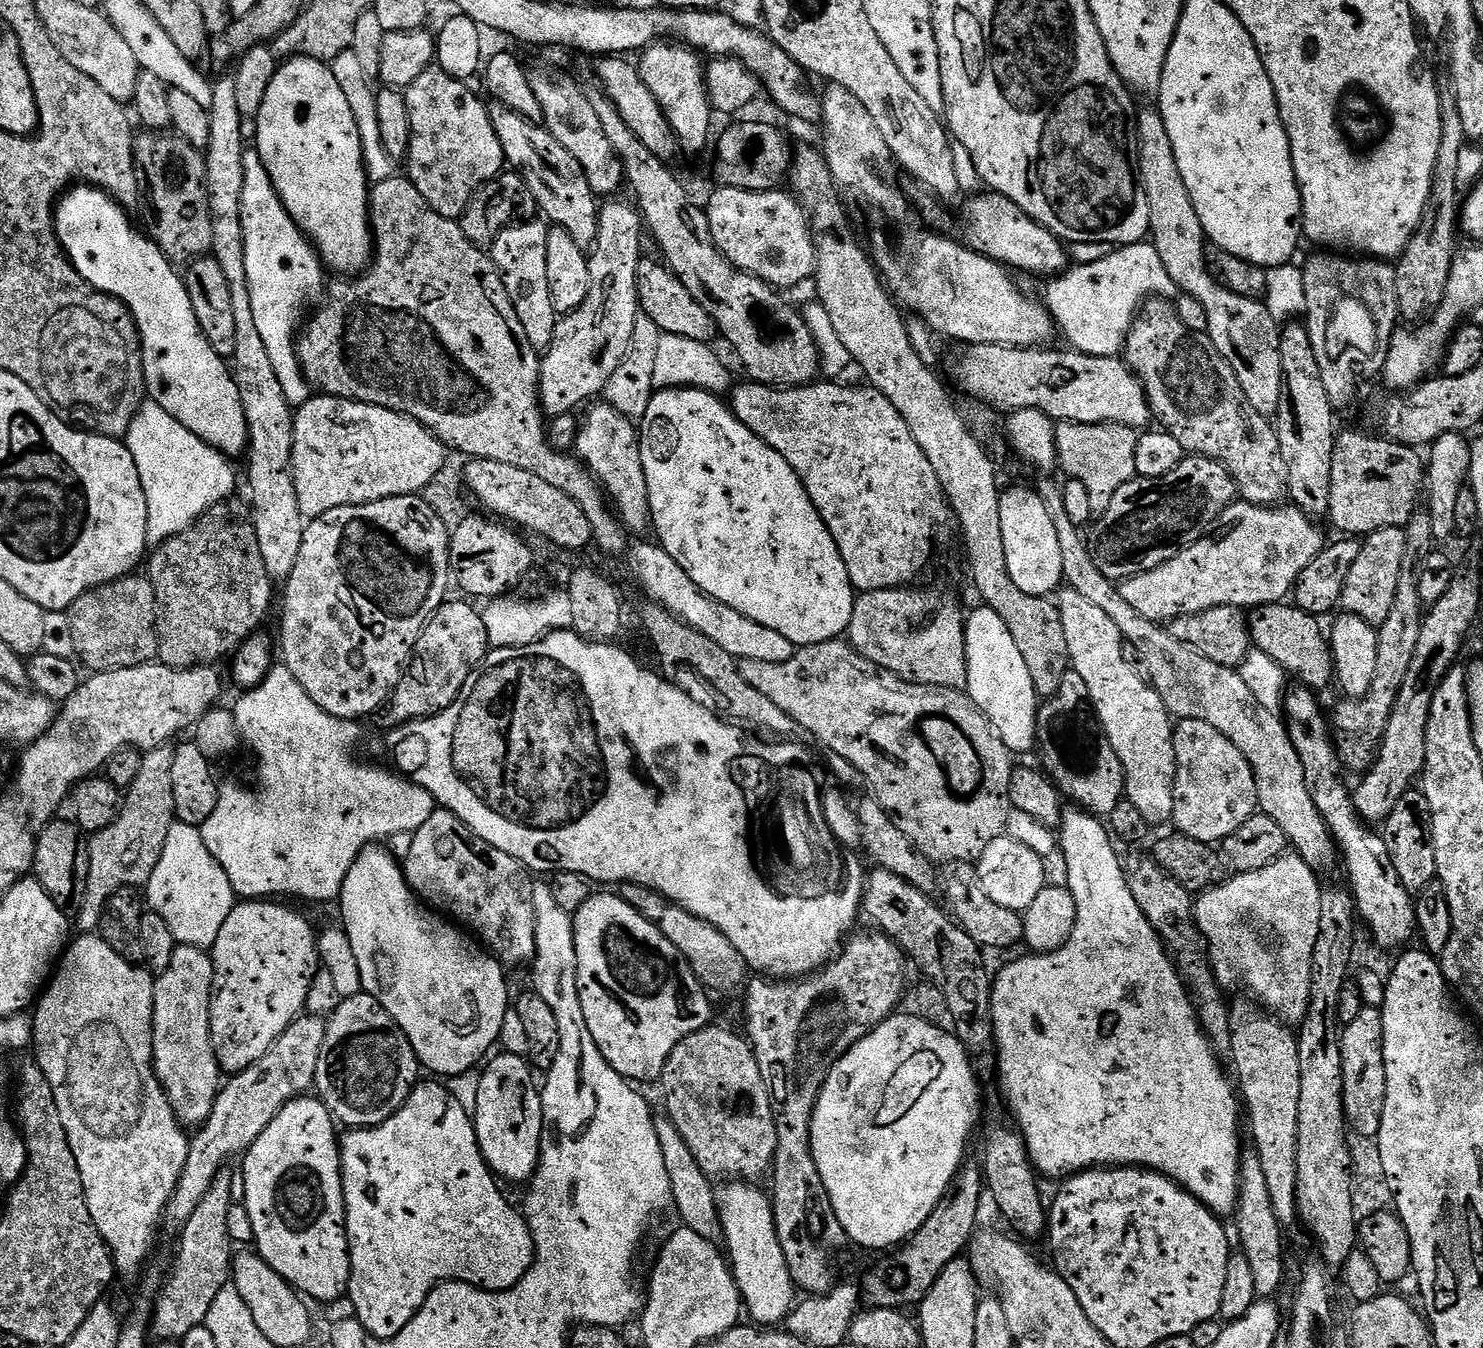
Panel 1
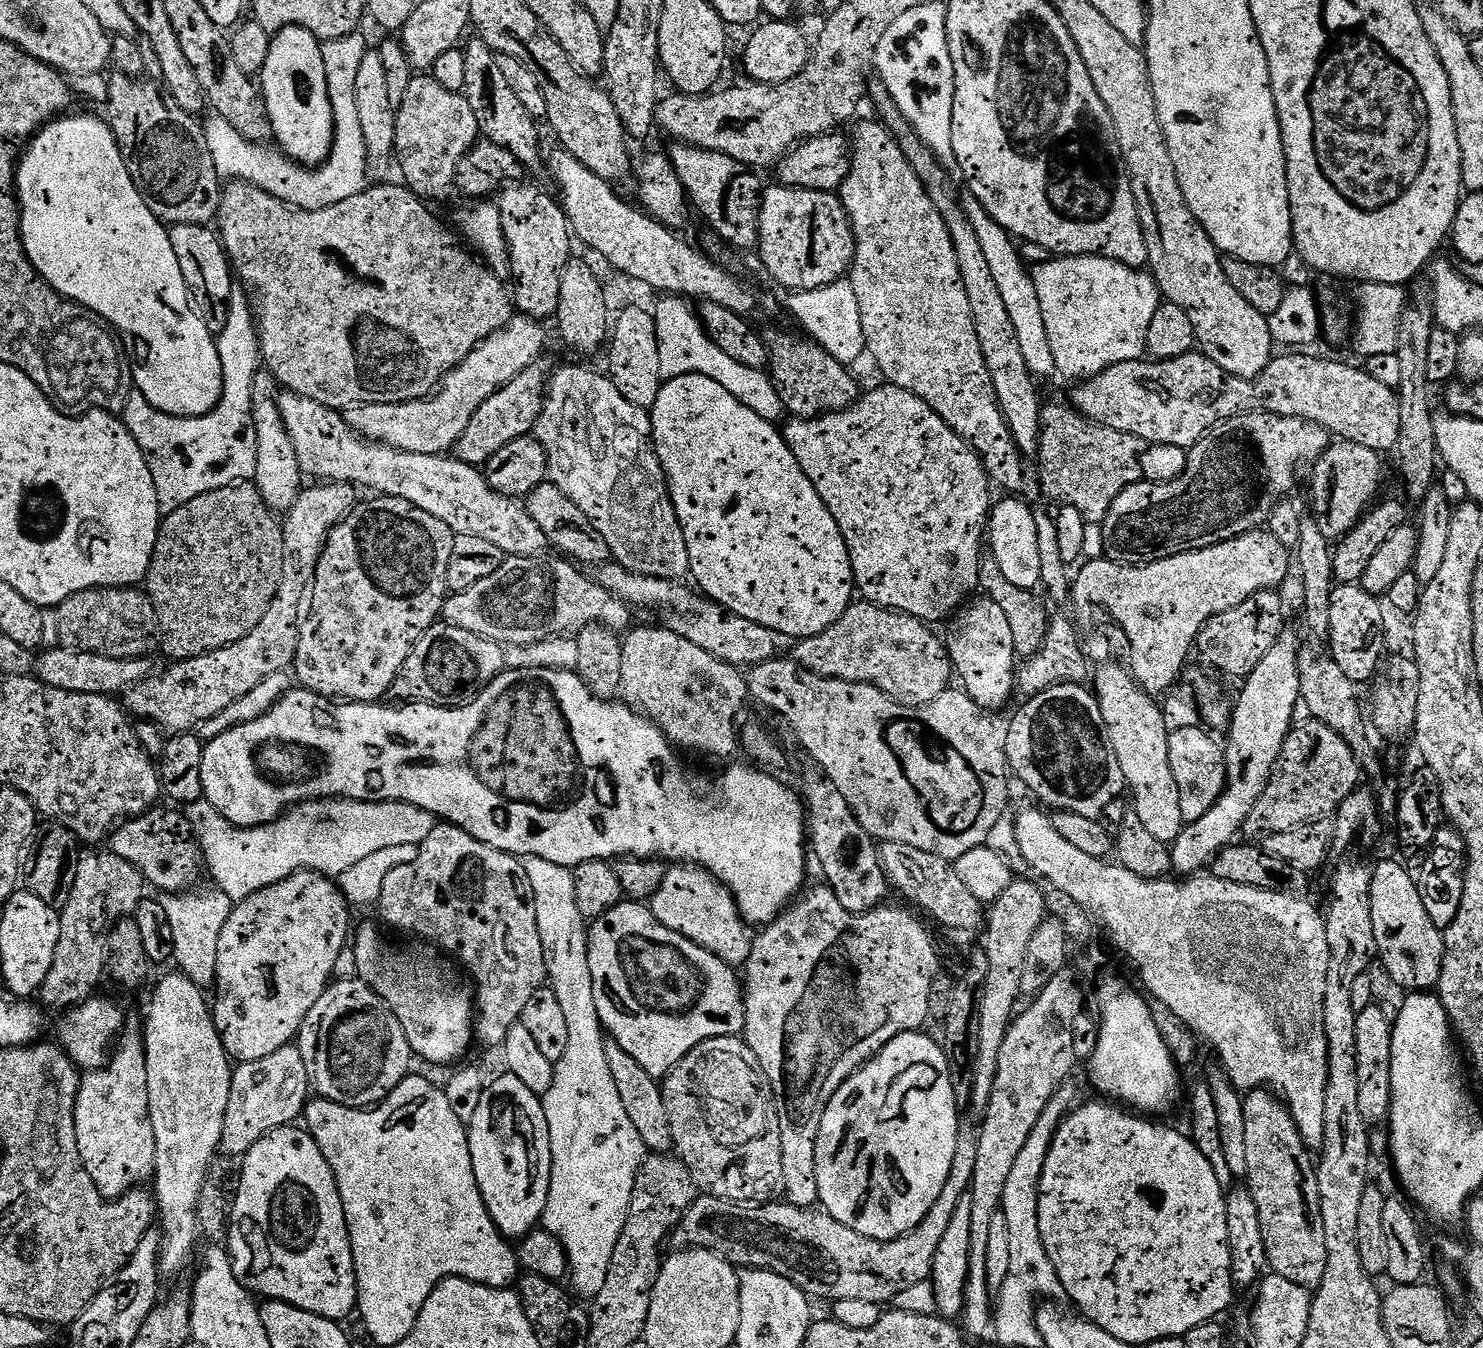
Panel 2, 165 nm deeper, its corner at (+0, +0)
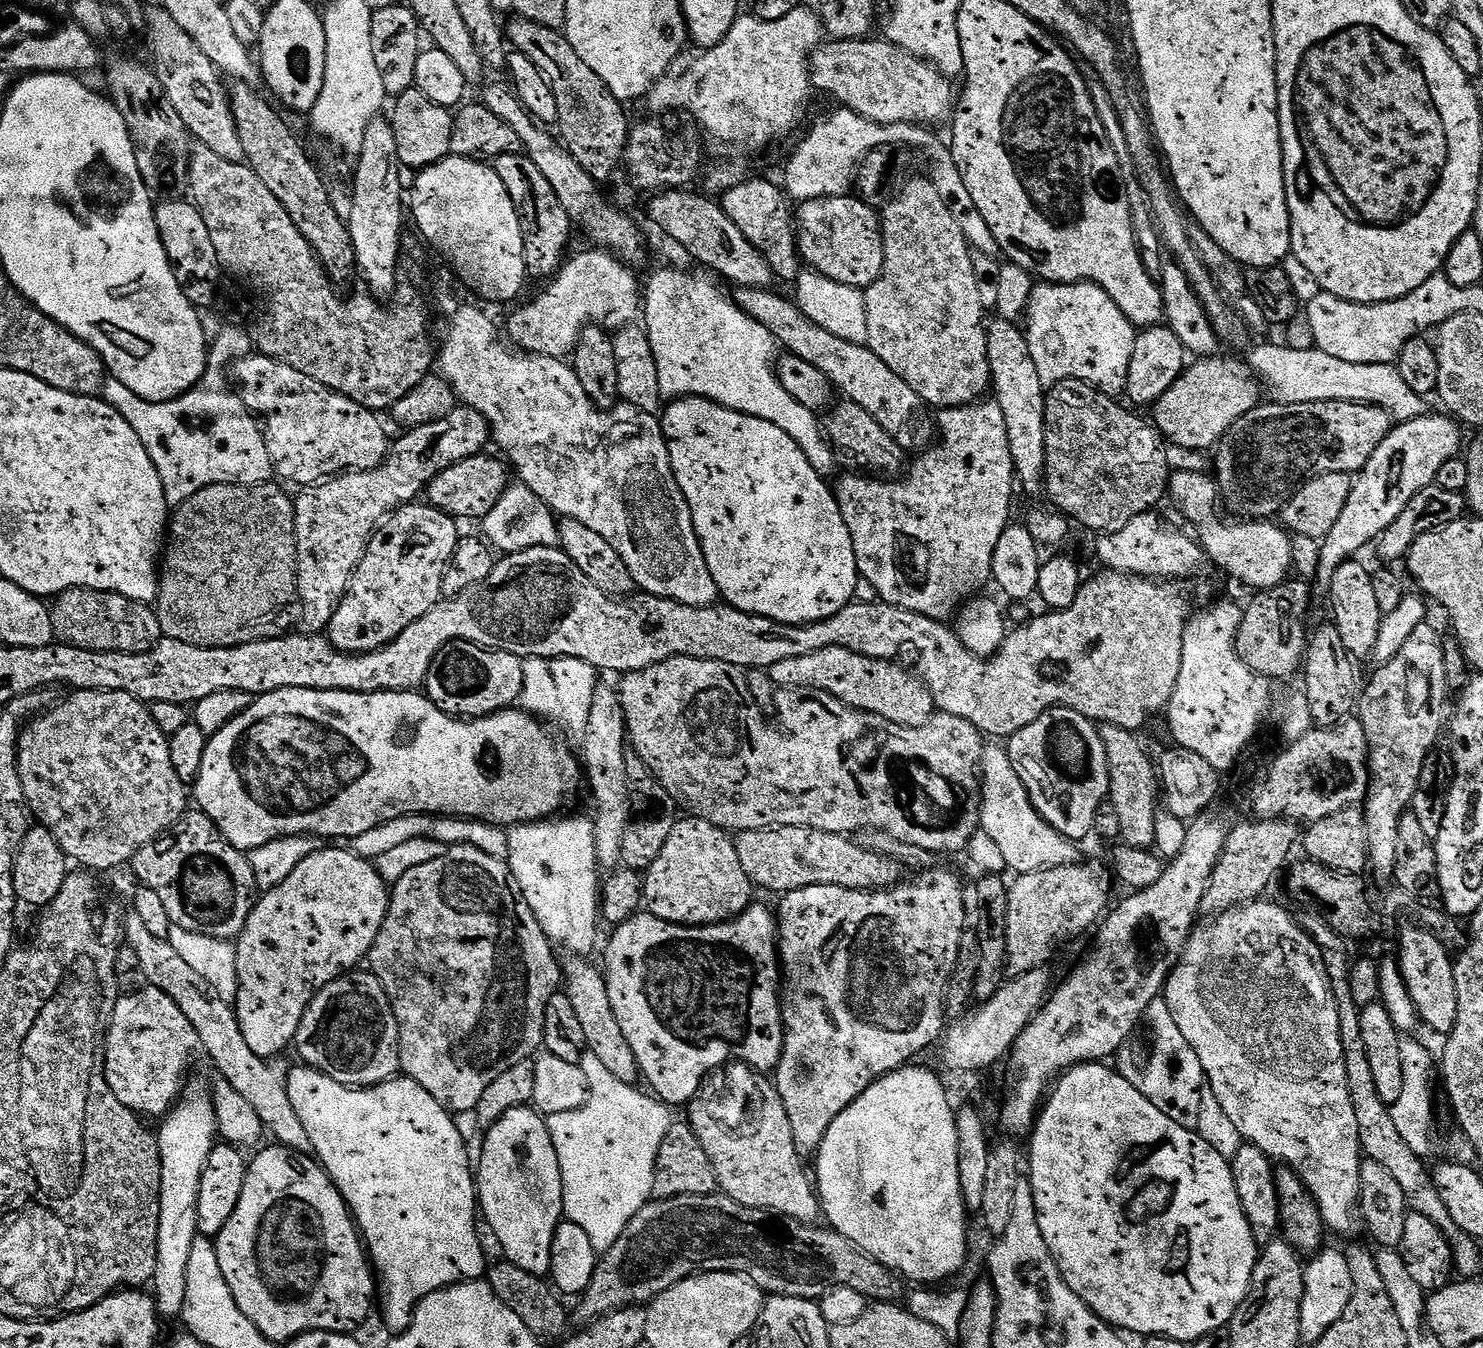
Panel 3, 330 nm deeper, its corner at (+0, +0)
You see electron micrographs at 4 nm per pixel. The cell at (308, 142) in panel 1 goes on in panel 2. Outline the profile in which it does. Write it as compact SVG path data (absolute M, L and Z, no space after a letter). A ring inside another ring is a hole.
M284 28L272 37L266 66L258 77L262 99L272 123L279 151L301 166L319 166L327 160L334 142L334 110L326 90L322 44L310 30Z

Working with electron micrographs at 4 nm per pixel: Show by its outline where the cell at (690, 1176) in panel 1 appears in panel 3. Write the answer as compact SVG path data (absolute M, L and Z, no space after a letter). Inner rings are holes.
M572 954L567 957L562 964L563 991L568 993L571 1004L574 1005L574 1014L578 1018L578 1022L582 1025L582 1034L586 1034L585 1049L594 1054L594 1058L598 1058L598 1062L602 1062L602 1066L606 1066L606 1070L610 1070L610 1074L614 1074L614 1078L620 1079L621 1082L635 1085L636 1079L641 1079L642 1073L638 1066L638 1058L634 1058L634 1050L630 1050L630 1042L626 1042L626 1034L622 1034L622 1026L618 1026L618 1018L614 1018L614 1006L610 1006L610 990L604 981L603 971L599 967L596 968L591 964L591 959L585 958L580 954Z

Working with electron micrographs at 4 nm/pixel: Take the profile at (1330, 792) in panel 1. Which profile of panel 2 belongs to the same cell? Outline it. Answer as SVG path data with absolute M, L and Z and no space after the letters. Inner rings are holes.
M1384 860L1372 871L1370 914L1374 917L1374 938L1378 938L1378 960L1388 976L1405 993L1426 992L1440 983L1444 969L1444 933L1430 922L1422 902L1417 877L1396 860Z

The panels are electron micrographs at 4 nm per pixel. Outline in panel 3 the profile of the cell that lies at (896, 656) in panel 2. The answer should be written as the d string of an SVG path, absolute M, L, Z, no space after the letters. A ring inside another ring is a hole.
M835 644L812 654L802 654L800 658L786 658L786 662L774 662L766 669L773 684L790 688L813 688L828 692L857 712L873 712L891 724L901 724L903 728L917 728L934 715L934 705L928 689L909 669L890 660L878 660L863 656Z

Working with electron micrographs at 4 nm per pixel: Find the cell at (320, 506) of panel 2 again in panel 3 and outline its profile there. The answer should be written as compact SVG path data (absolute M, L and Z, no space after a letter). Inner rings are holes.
M457 406L446 418L435 420L429 424L420 424L416 428L407 429L400 436L391 441L388 455L378 467L365 472L346 472L331 477L319 484L303 489L299 497L295 497L296 506L296 594L299 603L304 603L304 617L300 620L299 631L305 636L318 636L327 629L332 612L340 605L340 599L348 590L348 583L352 581L352 573L360 564L364 556L364 549L368 547L368 539L376 531L378 525L385 518L392 515L396 509L404 504L413 503L416 496L425 491L427 486L438 474L442 474L455 463L462 462L471 456L481 455L487 444L490 444L488 423L478 410Z

